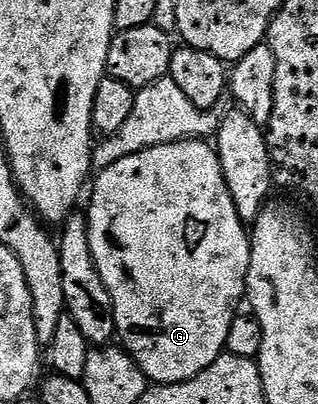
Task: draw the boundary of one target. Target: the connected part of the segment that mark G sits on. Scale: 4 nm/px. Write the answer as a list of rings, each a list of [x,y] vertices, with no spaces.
[[[188,138],[176,143],[160,144],[116,161],[109,168],[101,170],[95,179],[90,187],[92,200],[88,203],[88,211],[86,210],[90,253],[94,253],[94,265],[98,265],[98,273],[102,273],[102,281],[106,281],[106,289],[110,289],[110,297],[114,301],[114,321],[119,342],[153,384],[181,383],[198,377],[198,373],[206,370],[219,355],[225,354],[230,325],[246,299],[252,252],[249,228],[238,217],[238,209],[234,209],[234,197],[230,197],[230,189],[226,185],[226,177],[222,173],[215,146],[203,138]]]

